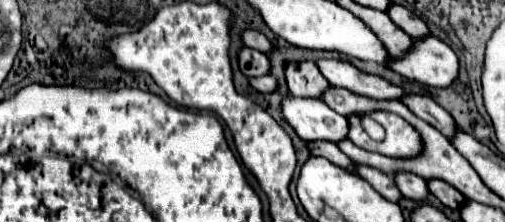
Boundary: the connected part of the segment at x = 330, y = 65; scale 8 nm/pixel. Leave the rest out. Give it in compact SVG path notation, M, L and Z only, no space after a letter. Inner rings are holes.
M321 59L317 61L321 73L325 75L325 79L339 89L347 89L355 95L363 95L369 99L401 99L407 95L407 91L403 87L397 87L377 75L367 75L359 69L355 69L351 63L345 61L337 61L337 59Z

